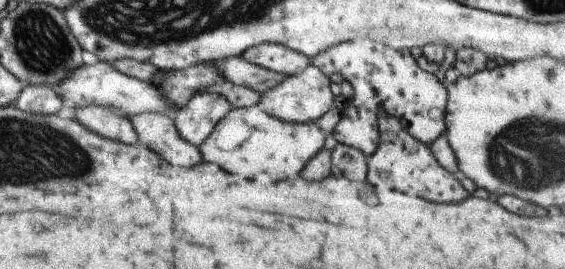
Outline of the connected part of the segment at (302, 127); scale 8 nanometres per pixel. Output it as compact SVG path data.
M231 108L211 130L211 133L197 146L203 161L217 163L223 171L253 181L253 169L263 173L265 183L293 179L299 175L303 165L323 149L324 134L315 122L288 122L267 115L260 108Z

